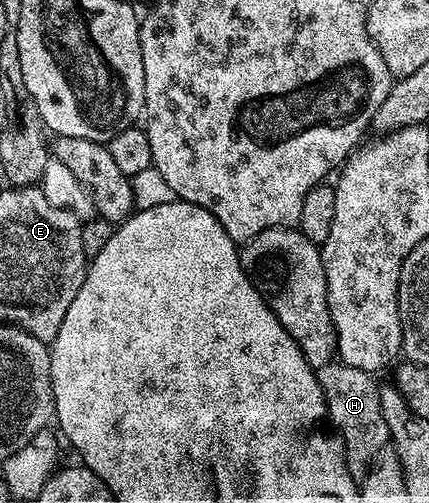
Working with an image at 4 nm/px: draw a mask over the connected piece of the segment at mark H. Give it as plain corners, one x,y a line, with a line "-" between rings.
339,359
316,370
316,378
324,392
326,417
336,424
335,432
344,443
344,459
354,475
364,475
377,455
389,444
388,424
382,419
380,391
373,374
358,367
350,367

